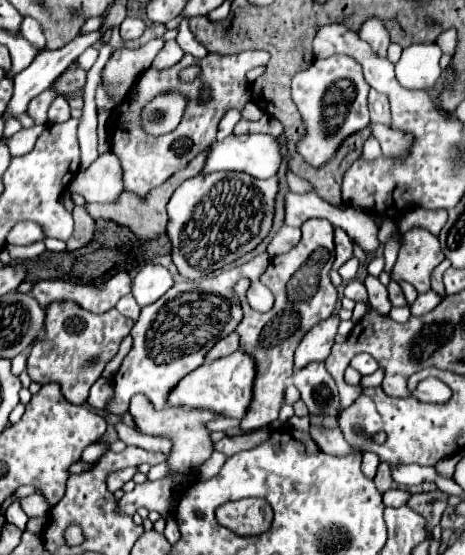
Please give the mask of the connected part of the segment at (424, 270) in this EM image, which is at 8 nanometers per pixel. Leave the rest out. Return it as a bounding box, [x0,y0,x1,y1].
[391,228,445,292]

